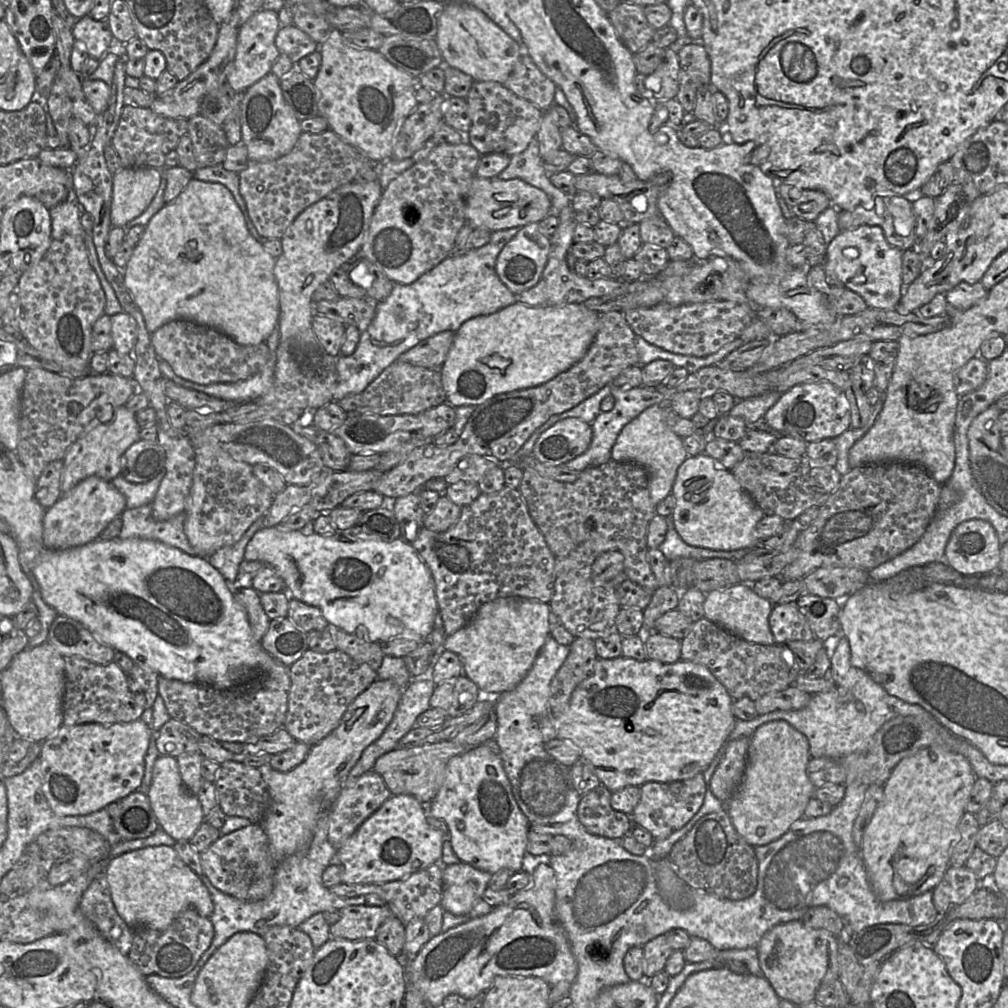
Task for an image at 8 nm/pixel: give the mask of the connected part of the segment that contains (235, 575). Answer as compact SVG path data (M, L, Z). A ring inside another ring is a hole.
M264 517L257 519L237 543L223 546L206 557L230 585L239 582L239 565L244 561L245 548L254 534L262 528L263 522Z

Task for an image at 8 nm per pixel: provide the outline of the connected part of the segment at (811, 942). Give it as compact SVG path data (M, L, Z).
M801 919L772 927L757 949L763 975L780 999L797 1005L813 1001L822 985L839 978L838 938L826 929L806 926Z

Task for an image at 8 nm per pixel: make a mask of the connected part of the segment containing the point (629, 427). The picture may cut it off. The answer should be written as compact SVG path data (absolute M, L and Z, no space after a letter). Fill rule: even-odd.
M653 405L628 423L620 432L611 452L611 460L616 462L635 462L642 465L649 474L649 494L654 506L660 503L672 492L673 484L679 466L688 454L684 448L683 439L674 433L663 420L663 405Z

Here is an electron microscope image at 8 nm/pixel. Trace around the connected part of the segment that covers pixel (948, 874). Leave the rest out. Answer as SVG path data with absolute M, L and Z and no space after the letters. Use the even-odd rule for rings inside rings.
M949 865L939 883L932 889L932 901L938 913L963 903L981 885L966 866Z

